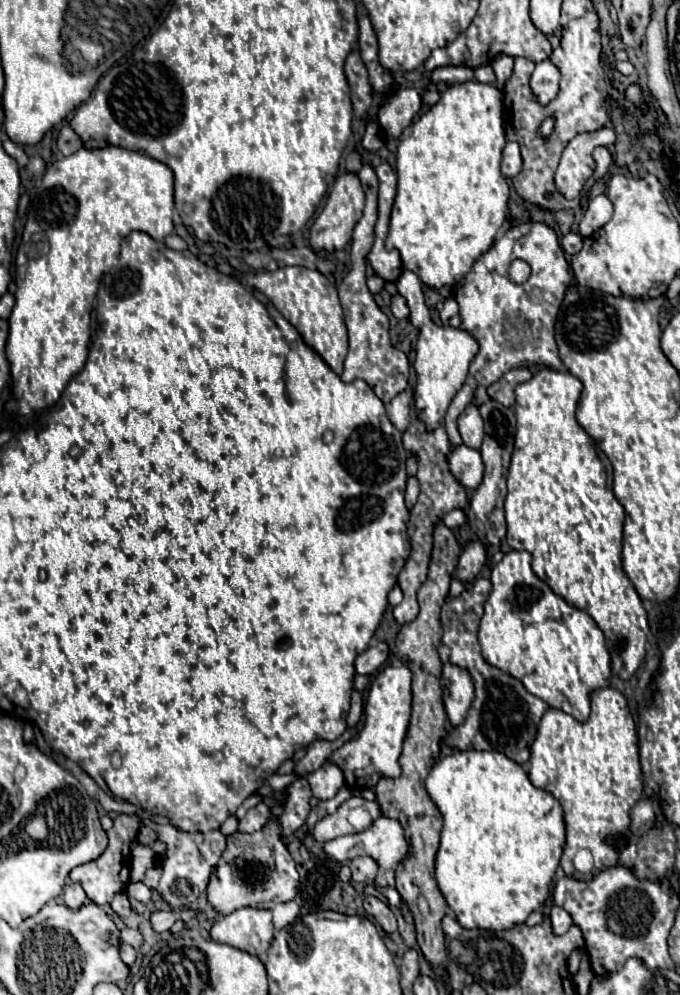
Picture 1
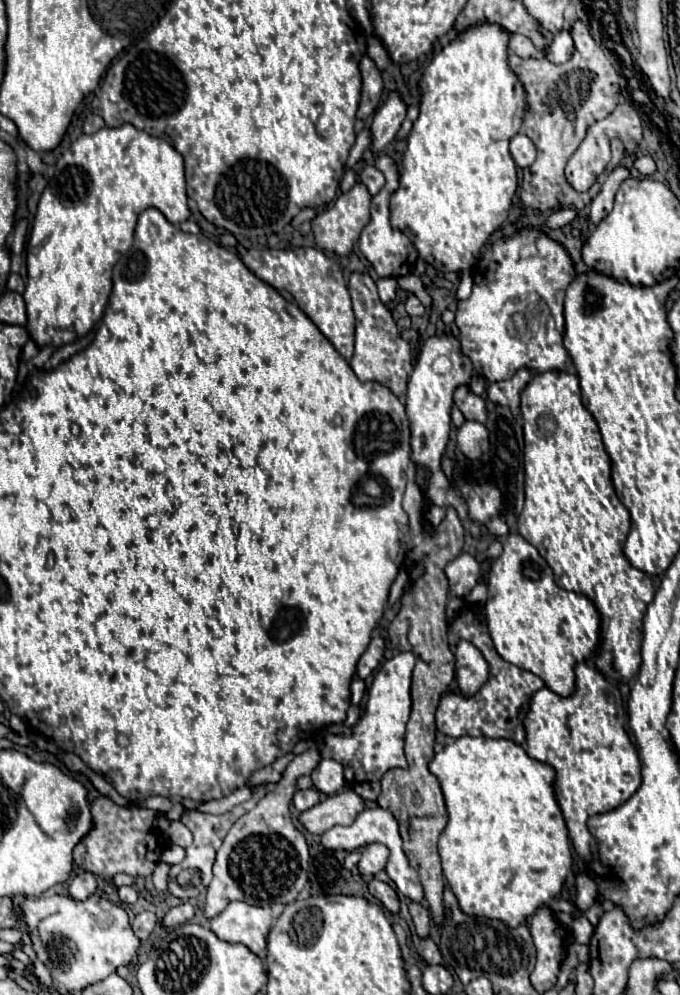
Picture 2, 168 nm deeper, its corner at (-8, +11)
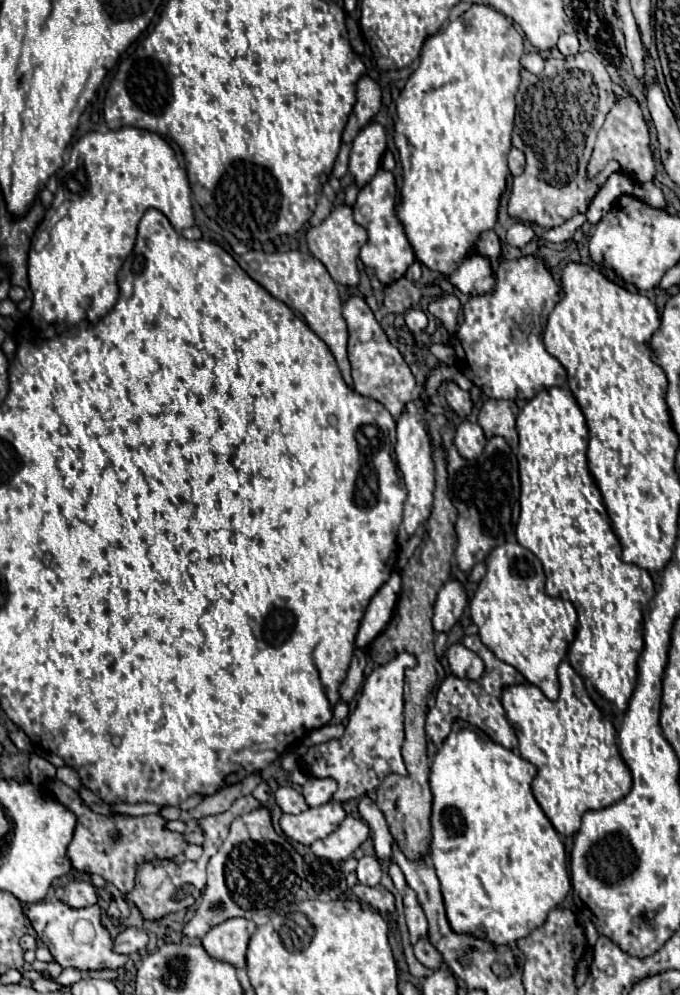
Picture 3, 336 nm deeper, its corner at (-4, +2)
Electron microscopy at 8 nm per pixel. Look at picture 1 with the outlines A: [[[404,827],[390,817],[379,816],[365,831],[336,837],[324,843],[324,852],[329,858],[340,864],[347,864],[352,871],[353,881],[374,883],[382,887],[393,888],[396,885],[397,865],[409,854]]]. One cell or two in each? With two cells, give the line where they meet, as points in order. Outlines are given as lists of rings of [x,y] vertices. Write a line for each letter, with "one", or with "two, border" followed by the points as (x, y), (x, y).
A: two, border (345, 863), (356, 855), (370, 856), (377, 864), (377, 871), (373, 882)

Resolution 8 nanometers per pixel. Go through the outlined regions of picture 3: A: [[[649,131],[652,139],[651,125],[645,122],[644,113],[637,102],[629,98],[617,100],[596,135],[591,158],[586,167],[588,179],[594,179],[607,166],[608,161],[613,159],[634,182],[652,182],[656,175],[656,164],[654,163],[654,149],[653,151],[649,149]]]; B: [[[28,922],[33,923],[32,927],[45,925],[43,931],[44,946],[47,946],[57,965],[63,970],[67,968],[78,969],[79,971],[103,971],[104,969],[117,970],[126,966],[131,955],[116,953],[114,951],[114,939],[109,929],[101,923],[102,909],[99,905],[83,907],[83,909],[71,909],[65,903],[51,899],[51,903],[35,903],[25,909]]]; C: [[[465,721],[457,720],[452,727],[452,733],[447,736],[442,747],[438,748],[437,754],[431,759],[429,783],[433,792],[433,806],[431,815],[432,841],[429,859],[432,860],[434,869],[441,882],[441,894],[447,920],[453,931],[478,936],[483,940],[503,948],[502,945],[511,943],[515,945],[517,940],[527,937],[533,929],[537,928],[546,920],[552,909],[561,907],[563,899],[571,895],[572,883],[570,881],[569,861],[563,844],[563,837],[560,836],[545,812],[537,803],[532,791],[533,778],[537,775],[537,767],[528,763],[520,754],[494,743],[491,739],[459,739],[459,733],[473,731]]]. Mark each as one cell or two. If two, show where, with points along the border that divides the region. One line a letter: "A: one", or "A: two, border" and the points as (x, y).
A: one
B: one
C: one

